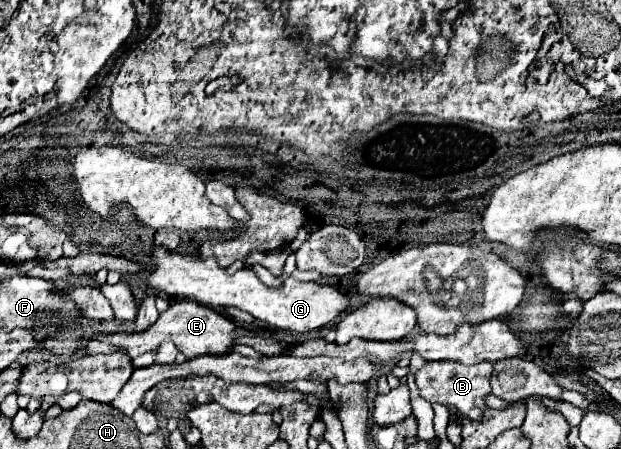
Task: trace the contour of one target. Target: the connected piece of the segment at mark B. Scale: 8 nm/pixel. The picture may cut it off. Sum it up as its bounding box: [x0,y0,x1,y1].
[416,360,494,420]

